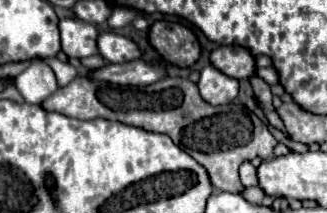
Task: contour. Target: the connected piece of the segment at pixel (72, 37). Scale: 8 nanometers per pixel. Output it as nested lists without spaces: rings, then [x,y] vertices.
[[[61,19],[59,21],[61,31],[61,49],[67,57],[89,57],[97,55],[97,27],[91,23],[85,23],[81,19]]]

